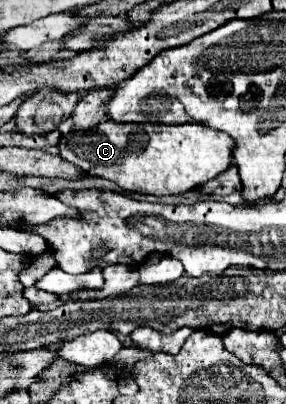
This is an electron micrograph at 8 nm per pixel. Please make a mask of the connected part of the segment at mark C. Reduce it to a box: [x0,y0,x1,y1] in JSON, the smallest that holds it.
[59,123,235,195]

